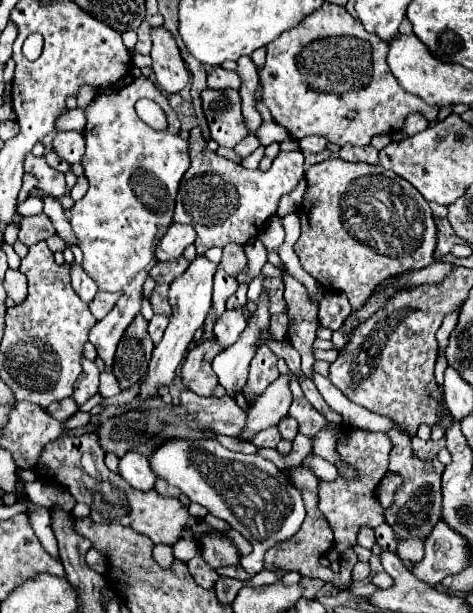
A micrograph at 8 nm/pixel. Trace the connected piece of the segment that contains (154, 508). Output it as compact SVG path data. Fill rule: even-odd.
M87 432L81 436L63 436L63 440L57 440L57 444L47 444L41 450L41 456L39 456L35 468L45 468L47 478L65 486L77 502L87 504L91 508L91 518L95 522L101 522L101 524L113 522L113 524L129 526L135 532L149 536L155 544L159 544L159 542L175 544L185 526L189 526L193 530L195 538L199 538L201 534L207 534L211 530L203 520L193 518L177 498L163 498L155 490L141 492L141 490L131 488L119 474L111 472L103 460L105 460L105 452L99 444L99 436L95 432ZM85 452L89 452L97 464L95 478L89 476L81 468L81 458Z

